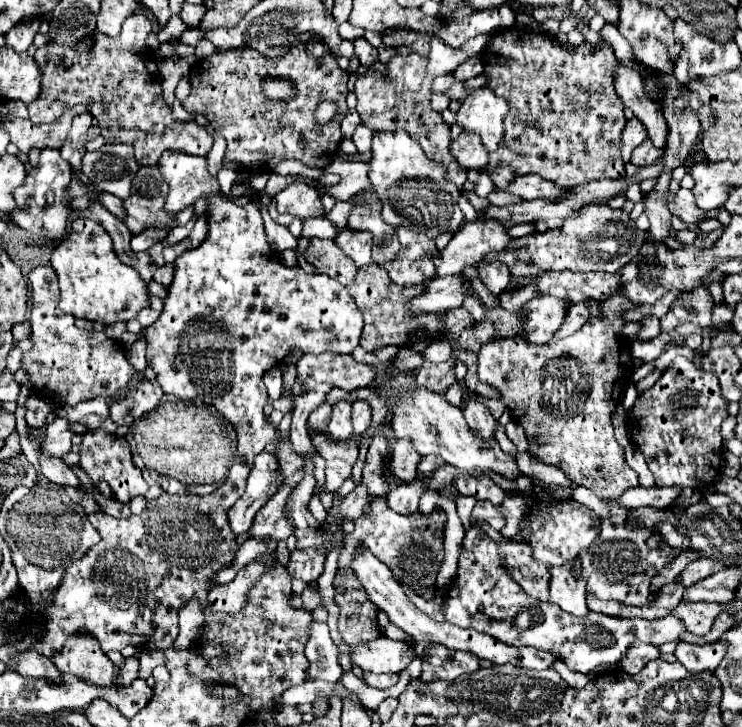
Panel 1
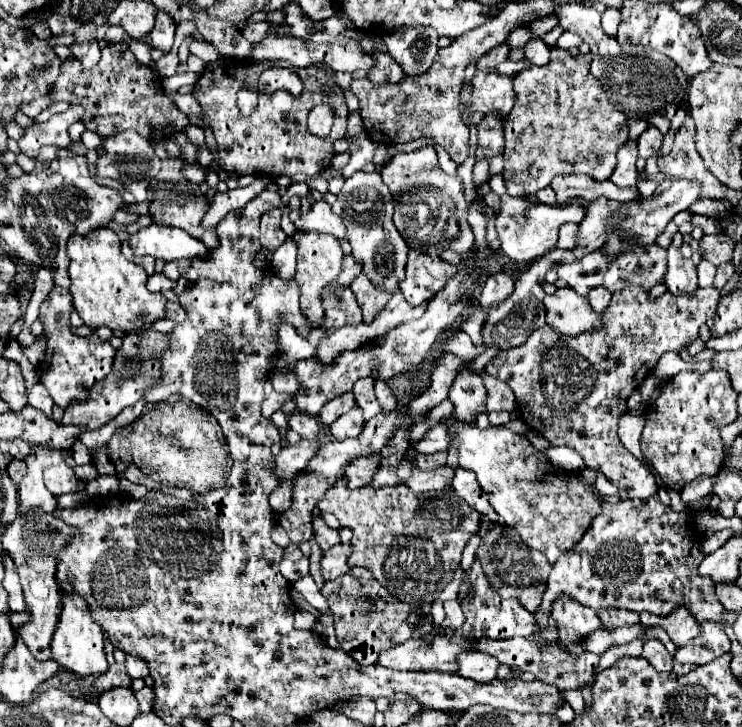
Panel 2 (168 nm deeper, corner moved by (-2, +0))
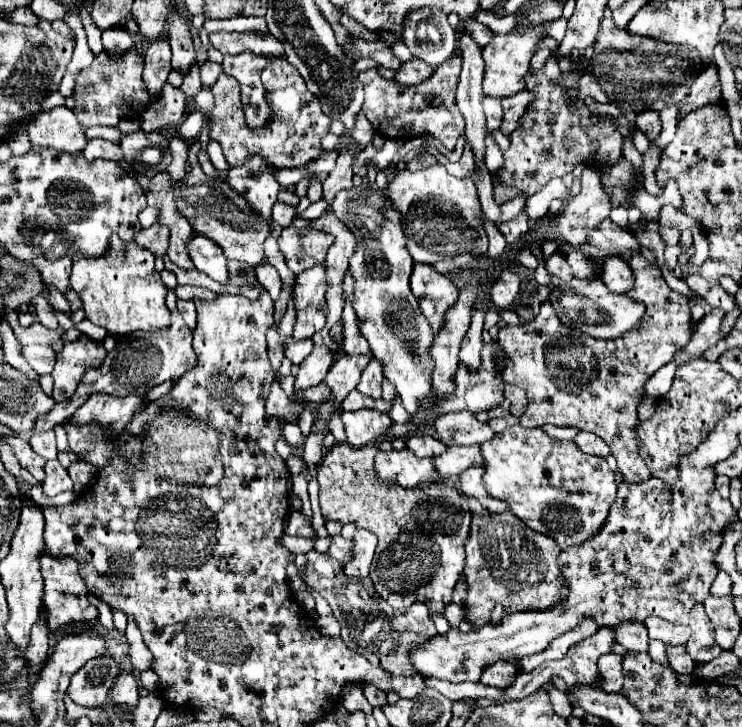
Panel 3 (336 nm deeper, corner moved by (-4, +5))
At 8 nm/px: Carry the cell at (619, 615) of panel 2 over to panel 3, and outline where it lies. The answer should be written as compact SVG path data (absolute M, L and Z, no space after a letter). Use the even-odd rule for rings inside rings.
M624 621L614 627L615 640L628 651L648 651L648 633L642 621Z

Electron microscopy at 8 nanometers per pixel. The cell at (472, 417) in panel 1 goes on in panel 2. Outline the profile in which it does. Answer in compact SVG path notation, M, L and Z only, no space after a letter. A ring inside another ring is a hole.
M464 366L464 370L460 370L460 374L456 376L456 382L452 382L448 398L454 404L454 414L460 420L470 420L478 410L484 408L486 402L486 388L480 372Z

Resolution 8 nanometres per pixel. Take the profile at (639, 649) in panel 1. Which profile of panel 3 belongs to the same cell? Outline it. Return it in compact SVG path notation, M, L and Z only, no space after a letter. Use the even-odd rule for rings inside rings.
M668 645L668 647L666 647L666 655L668 655L670 667L672 667L676 673L680 673L680 675L692 673L694 661L690 661L690 657L688 657L688 653L686 653L686 649L684 649L682 645L676 645L676 647Z

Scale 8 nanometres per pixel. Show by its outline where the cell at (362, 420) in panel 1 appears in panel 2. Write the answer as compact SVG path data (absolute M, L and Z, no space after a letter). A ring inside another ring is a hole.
M360 378L360 380L356 380L356 386L352 388L352 392L356 396L358 406L364 412L364 420L370 420L370 418L374 418L376 414L382 412L380 404L376 400L376 394L374 394L374 378Z

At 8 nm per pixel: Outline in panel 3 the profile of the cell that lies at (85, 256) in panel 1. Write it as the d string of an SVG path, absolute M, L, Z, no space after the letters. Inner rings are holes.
M112 237L110 247L100 257L76 253L70 285L82 299L86 319L108 329L114 337L130 335L138 329L154 331L170 325L170 311L164 303L168 289L154 269L154 253L138 247L134 241L126 243L120 237Z

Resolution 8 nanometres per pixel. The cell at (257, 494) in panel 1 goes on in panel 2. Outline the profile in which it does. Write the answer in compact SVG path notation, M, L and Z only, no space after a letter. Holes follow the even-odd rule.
M302 438L296 444L282 448L282 452L276 456L276 476L280 480L294 478L298 470L308 466L312 454L316 454L316 448L320 448L320 442L308 438Z

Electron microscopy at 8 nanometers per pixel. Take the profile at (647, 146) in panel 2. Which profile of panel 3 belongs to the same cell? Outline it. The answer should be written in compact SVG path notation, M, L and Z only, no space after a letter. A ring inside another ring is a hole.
M654 111L640 113L640 115L636 117L636 125L638 125L638 129L640 129L650 141L660 135L660 117L658 117L658 113L654 113Z

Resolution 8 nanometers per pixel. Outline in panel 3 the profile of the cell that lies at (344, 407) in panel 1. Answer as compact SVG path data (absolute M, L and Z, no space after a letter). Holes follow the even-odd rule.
M360 409L352 413L342 413L342 421L348 443L352 447L362 447L376 443L386 433L392 419L386 413L374 409Z

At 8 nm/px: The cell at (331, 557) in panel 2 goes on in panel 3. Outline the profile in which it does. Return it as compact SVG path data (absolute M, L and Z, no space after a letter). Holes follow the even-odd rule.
M358 529L354 539L352 539L352 551L350 551L350 561L342 563L342 571L346 577L368 577L370 573L370 561L374 557L378 539L374 533L366 529Z

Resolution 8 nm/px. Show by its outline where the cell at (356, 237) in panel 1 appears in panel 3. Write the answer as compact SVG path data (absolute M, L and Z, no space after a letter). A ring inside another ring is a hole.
M314 265L306 269L302 277L296 277L294 295L296 295L296 325L294 337L312 337L322 329L326 321L326 265Z

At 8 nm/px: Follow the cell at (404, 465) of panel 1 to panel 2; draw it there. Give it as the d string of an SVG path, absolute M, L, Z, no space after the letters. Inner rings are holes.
M436 424L436 426L432 426L432 428L424 434L424 438L416 444L416 452L434 454L434 452L448 450L450 444L452 444L452 436L448 434L448 426L446 426L446 424Z

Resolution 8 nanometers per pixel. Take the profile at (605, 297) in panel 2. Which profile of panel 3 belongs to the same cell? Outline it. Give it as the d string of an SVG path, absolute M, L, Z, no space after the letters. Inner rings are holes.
M608 257L606 259L606 265L602 269L600 279L604 281L608 291L612 291L612 293L626 293L634 285L632 269L620 257Z

